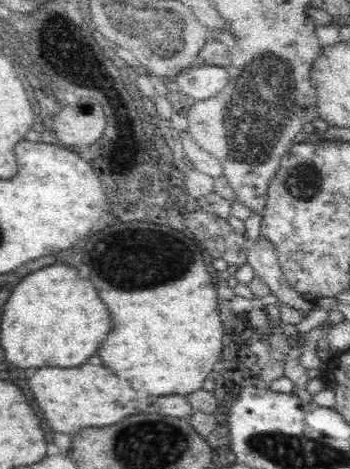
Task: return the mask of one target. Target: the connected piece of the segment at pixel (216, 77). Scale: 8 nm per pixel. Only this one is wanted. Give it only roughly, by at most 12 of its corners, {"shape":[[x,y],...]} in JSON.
{"shape":[[193,65],[172,80],[203,101],[226,87],[226,67]]}

